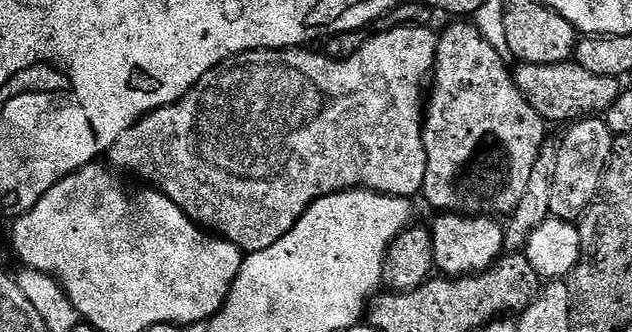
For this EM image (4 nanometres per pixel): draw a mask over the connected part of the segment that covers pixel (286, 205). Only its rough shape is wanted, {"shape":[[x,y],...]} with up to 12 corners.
{"shape":[[435,33],[230,56],[110,147],[243,254],[417,197]]}

